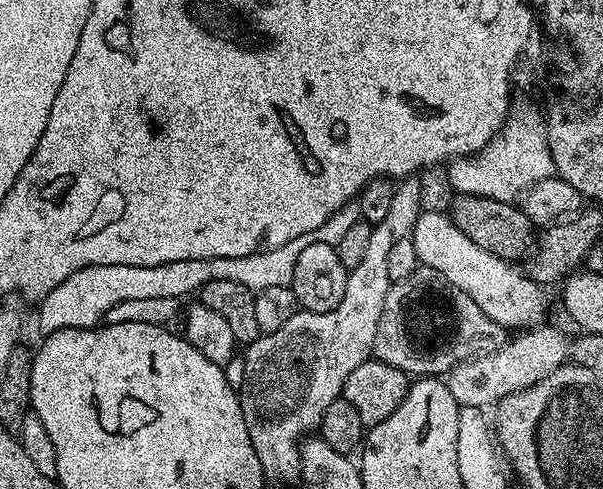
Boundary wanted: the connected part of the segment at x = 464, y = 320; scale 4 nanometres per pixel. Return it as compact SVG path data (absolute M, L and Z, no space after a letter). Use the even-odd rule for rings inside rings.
M418 266L410 274L410 278L397 280L389 287L382 318L378 322L374 356L375 359L407 372L409 377L440 378L462 362L498 350L509 339L506 329L494 322L494 318L482 314L482 306L478 306L478 302L474 302L470 294L462 294L462 290L458 290L454 282L446 282L446 278L438 274L438 270Z

